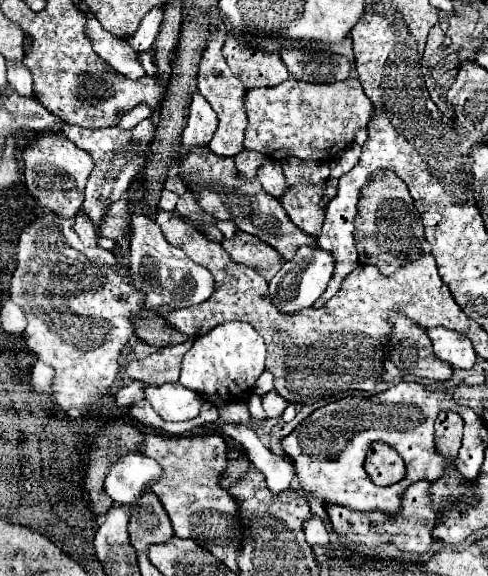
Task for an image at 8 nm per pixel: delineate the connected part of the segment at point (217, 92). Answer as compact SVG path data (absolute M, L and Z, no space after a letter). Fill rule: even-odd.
M225 22L217 24L207 40L207 46L201 54L201 62L199 62L199 74L197 74L197 90L205 96L205 100L211 104L211 108L217 112L219 116L219 126L217 132L213 136L213 140L209 142L211 152L219 154L219 156L235 156L237 152L243 150L243 136L245 136L245 126L247 126L247 116L245 116L245 108L243 108L243 96L245 96L245 88L243 84L231 74L221 48L225 42Z

